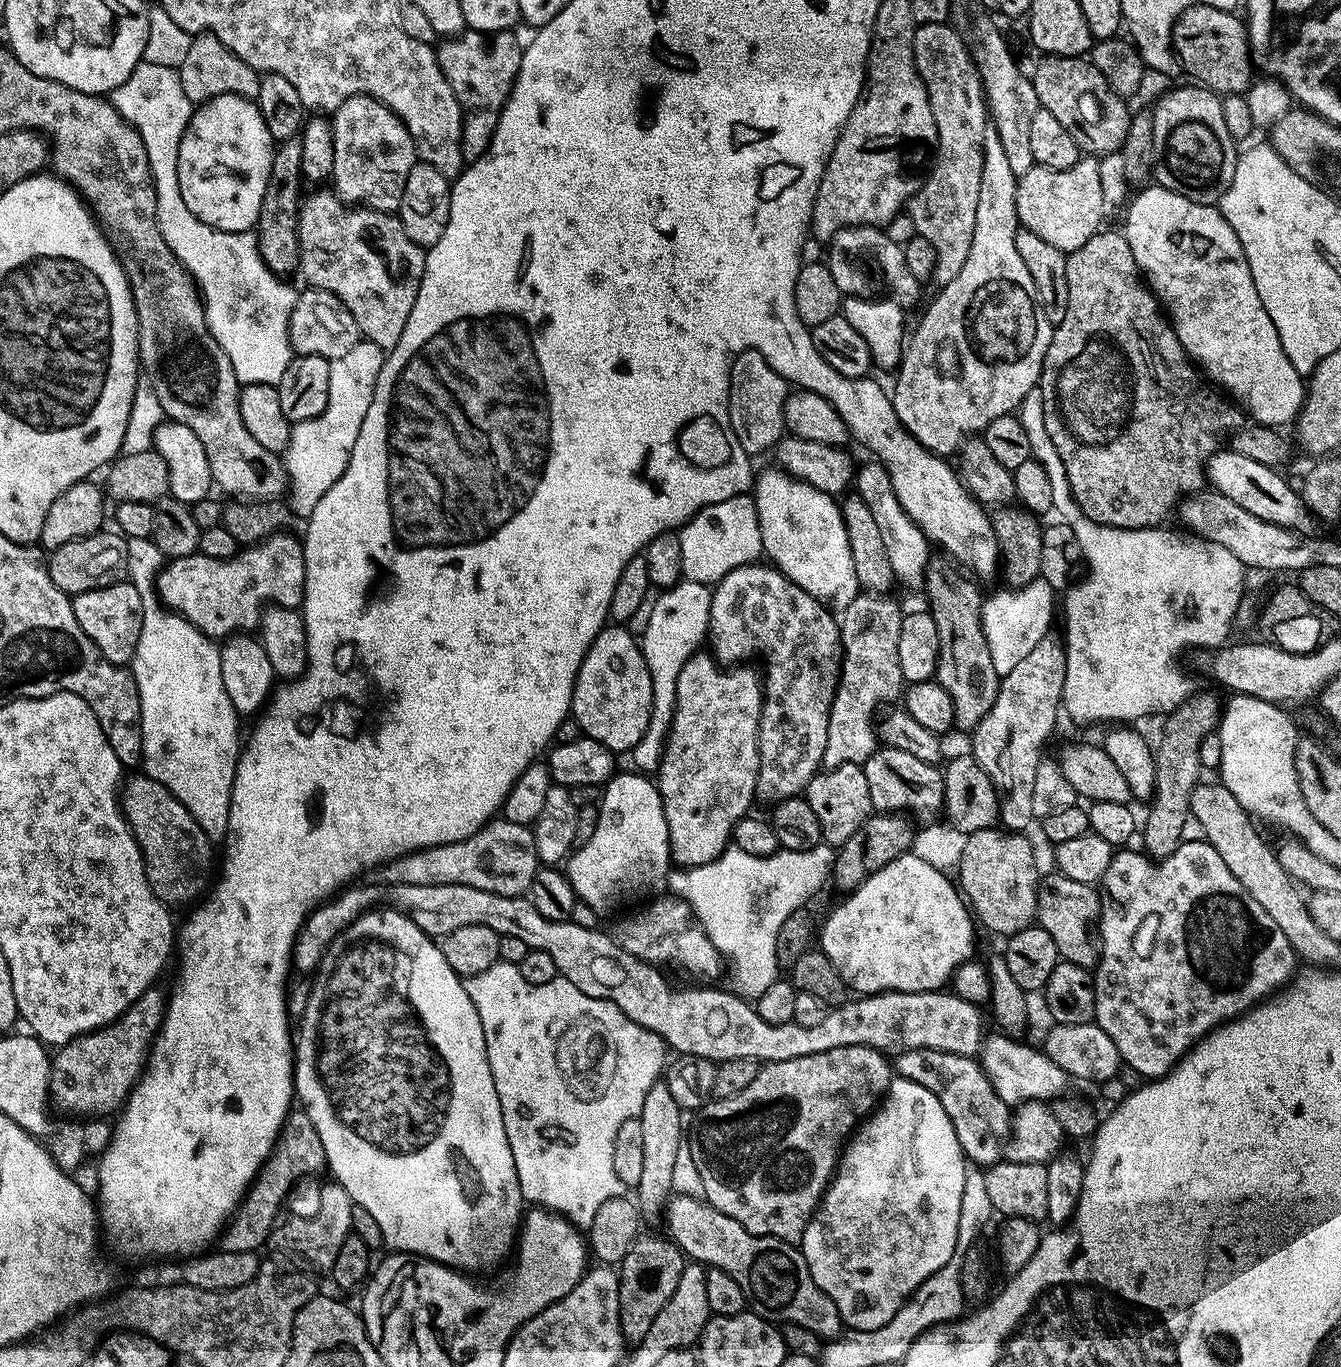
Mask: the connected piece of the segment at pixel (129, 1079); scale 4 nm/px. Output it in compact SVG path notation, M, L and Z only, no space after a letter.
M160 986L147 988L113 1024L88 1032L63 1045L52 1056L50 1100L72 1118L108 1118L123 1105L146 1067L152 1041L164 1020L166 992Z

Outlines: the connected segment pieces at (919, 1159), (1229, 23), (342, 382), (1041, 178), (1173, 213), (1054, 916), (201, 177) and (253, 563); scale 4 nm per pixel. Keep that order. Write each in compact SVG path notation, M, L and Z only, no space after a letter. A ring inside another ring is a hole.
M893 1078L888 1083L886 1099L859 1125L854 1138L847 1141L838 1161L838 1167L824 1190L820 1207L812 1215L812 1221L806 1226L804 1237L798 1242L798 1247L810 1266L810 1274L814 1282L834 1302L834 1306L840 1311L841 1321L849 1329L874 1331L880 1326L886 1326L886 1322L890 1322L890 1318L898 1313L899 1308L916 1288L922 1286L931 1275L954 1259L959 1236L958 1222L959 1211L962 1209L963 1183L966 1176L966 1157L958 1142L956 1127L950 1122L950 1114L946 1114L942 1102L938 1102L936 1095L918 1082Z
M1198 2L1186 9L1176 23L1172 25L1172 47L1179 59L1181 69L1193 76L1205 88L1211 88L1217 94L1244 94L1253 83L1252 68L1254 57L1252 47L1248 45L1248 25L1243 19L1236 17L1235 11L1218 10L1214 6L1206 6Z
M361 338L350 354L340 360L331 361L332 385L328 404L320 416L312 420L292 424L292 442L282 459L290 485L290 507L297 517L311 516L314 506L342 478L352 457L354 442L366 422L366 410L374 398L374 386L384 365L385 349L374 342Z
M1081 158L1076 161L1073 168L1054 170L1053 168L1033 166L1025 176L1019 177L1016 182L1016 205L1021 229L1038 234L1038 238L1050 242L1050 246L1054 246L1059 252L1065 254L1078 250L1078 246L1090 242L1090 238L1094 238L1094 234L1101 231L1103 224L1100 223L1106 219L1102 202L1099 164L1099 159Z
M1144 186L1137 192L1140 193L1136 197L1133 195L1130 203L1127 205L1128 217L1124 220L1122 231L1124 237L1130 242L1130 250L1134 250L1134 262L1140 267L1143 279L1148 287L1152 289L1152 295L1160 301L1172 329L1178 334L1178 342L1182 342L1182 346L1187 350L1188 355L1206 373L1207 379L1215 382L1221 389L1226 390L1227 395L1251 419L1252 416L1256 419L1253 421L1257 425L1277 430L1283 429L1285 427L1283 424L1291 425L1304 406L1306 380L1305 377L1298 374L1298 370L1294 370L1290 358L1286 358L1286 350L1282 346L1282 338L1278 338L1278 330L1274 330L1274 322L1270 318L1270 314L1266 314L1266 306L1262 306L1262 298L1258 298L1258 290L1254 290L1254 278L1250 278L1250 266L1246 262L1246 254L1242 250L1242 242L1238 242L1238 234L1234 234L1230 222L1226 222L1226 218L1217 205L1199 204L1182 194L1174 194L1174 190L1166 190L1159 186Z
M1059 874L1045 875L1036 890L1035 919L1054 938L1059 955L1065 961L1092 970L1100 963L1100 910L1102 896L1091 884L1074 882Z
M219 96L199 105L193 111L192 121L178 146L178 184L182 186L182 198L194 214L206 226L223 232L250 232L255 229L258 214L262 210L262 198L266 194L266 182L272 169L274 141L255 99L246 96Z
M292 534L269 536L267 540L237 551L228 560L195 554L165 563L158 577L158 595L164 607L178 616L184 616L194 627L213 638L228 638L233 634L244 634L255 629L266 606L299 609L304 602L306 586L304 546L297 537L295 540L288 535Z

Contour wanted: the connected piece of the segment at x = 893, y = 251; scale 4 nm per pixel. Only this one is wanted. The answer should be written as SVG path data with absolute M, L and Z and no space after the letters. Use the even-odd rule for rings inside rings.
M875 225L843 228L830 241L826 263L834 275L843 295L869 297L883 283L892 289L891 295L904 306L914 303L922 290L922 284L913 276L906 262L905 249L888 238L883 229Z

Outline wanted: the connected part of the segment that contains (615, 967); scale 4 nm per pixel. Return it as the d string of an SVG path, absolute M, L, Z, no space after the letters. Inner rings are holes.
M394 884L387 889L393 905L405 912L427 936L443 938L449 936L461 926L490 926L499 936L522 938L529 950L537 948L546 950L550 958L554 958L557 973L563 979L574 982L582 994L590 994L590 998L609 1000L622 1009L627 1016L640 1026L663 1037L665 1045L673 1053L685 1056L697 1056L707 1060L722 1061L730 1058L754 1058L761 1062L786 1062L790 1058L804 1058L806 1054L820 1054L822 1050L836 1050L838 1046L870 1046L881 1050L896 1048L937 1048L950 1054L962 1054L975 1057L981 1051L986 1039L984 1032L984 1016L981 1005L956 995L951 990L938 992L873 992L849 999L847 1002L833 1007L818 1026L802 1026L795 1022L791 1024L775 1024L766 1022L756 1013L755 1007L743 996L737 996L735 991L723 992L720 988L671 988L657 965L646 960L634 958L618 946L607 931L600 932L599 927L573 924L571 920L551 920L542 918L533 906L531 899L524 896L503 896L490 890L478 890L474 886L406 886Z

